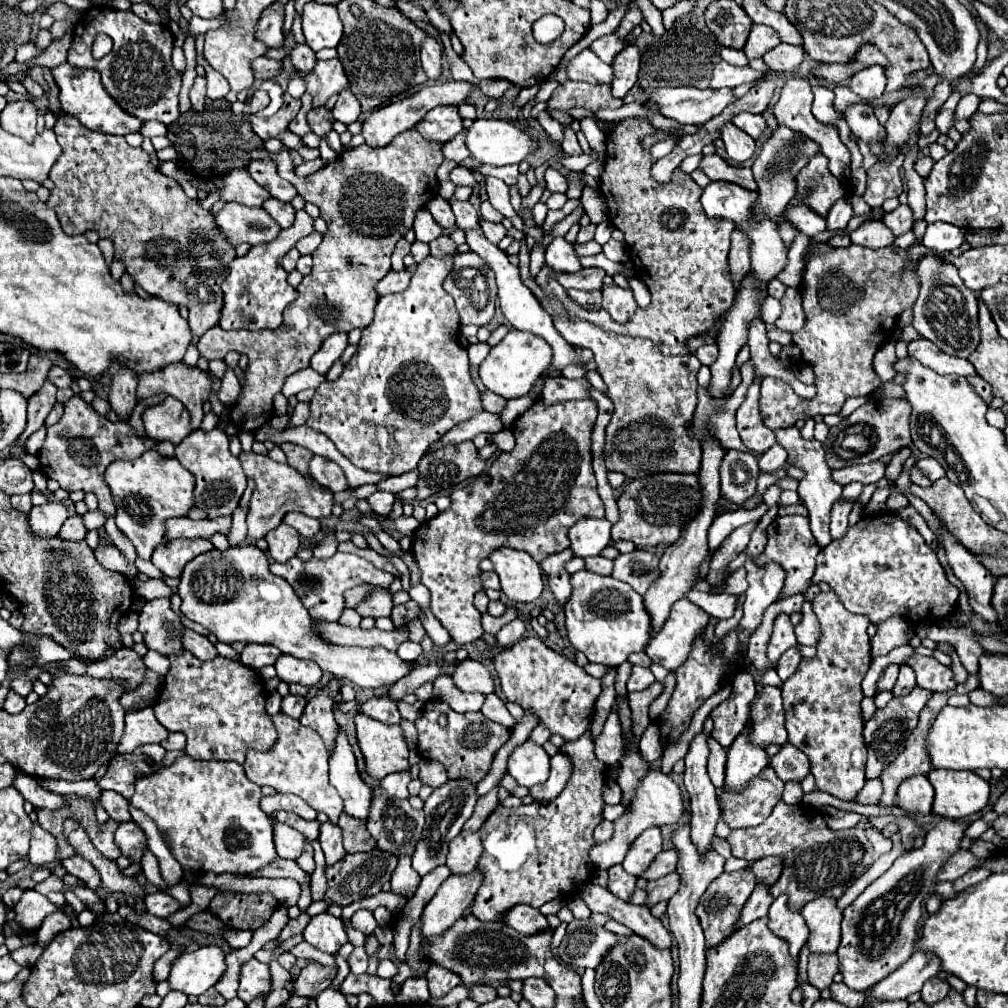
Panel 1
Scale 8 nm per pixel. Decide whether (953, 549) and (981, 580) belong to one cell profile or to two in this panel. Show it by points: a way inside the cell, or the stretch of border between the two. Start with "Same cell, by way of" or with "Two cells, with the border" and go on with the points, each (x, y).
Same cell, by way of (968, 564)

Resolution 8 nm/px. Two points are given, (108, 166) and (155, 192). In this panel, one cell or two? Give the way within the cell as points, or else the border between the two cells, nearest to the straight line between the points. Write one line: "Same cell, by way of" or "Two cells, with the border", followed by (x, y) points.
Same cell, by way of (131, 183)

